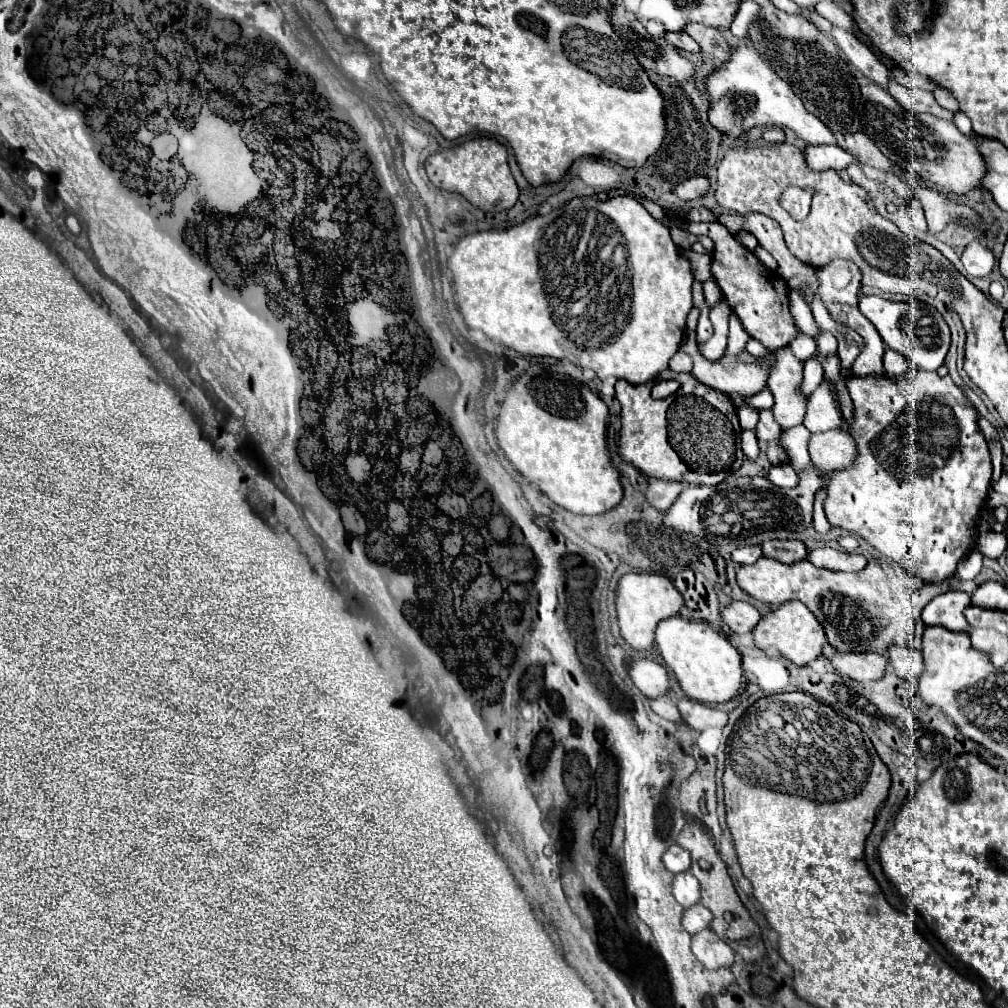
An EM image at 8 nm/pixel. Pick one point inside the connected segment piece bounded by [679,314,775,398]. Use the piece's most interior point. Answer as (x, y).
(729, 374)

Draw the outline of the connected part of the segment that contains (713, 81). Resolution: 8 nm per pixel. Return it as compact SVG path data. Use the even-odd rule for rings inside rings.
M749 44L733 48L729 60L705 78L705 94L709 98L709 122L721 132L721 136L737 140L755 126L773 126L793 130L797 138L811 146L835 144L833 132L805 110L791 86L779 78L771 64Z

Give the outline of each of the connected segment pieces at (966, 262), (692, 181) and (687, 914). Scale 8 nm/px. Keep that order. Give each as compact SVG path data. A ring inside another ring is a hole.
M979 240L971 242L963 256L961 256L961 262L965 266L965 270L971 274L971 276L977 276L977 278L985 278L985 276L991 276L995 266L997 266L997 260L993 256L993 252L981 244Z
M695 176L689 178L687 182L681 182L679 186L675 186L675 194L683 200L683 202L691 202L697 198L703 198L705 192L709 190L709 180L705 176Z
M695 904L695 906L689 906L689 908L683 910L681 922L683 922L683 928L685 928L689 934L697 934L699 930L709 928L711 916L713 916L713 914L711 914L705 906Z

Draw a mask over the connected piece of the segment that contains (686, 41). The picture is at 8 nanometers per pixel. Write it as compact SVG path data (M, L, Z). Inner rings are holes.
M665 32L665 40L671 42L671 46L679 48L679 50L687 50L687 52L699 52L697 42L685 34L685 32Z

